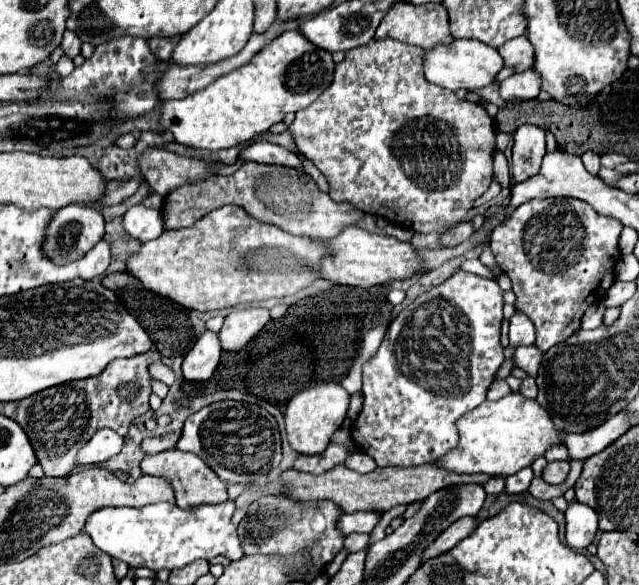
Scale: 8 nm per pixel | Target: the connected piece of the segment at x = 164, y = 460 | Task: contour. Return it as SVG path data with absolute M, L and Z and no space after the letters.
M169 449L169 451L161 451L157 455L149 455L141 461L141 471L147 475L157 475L157 477L161 475L161 477L173 481L176 504L185 511L195 509L197 505L217 505L217 503L227 501L225 481L215 477L215 473L211 473L211 469L207 469L207 465L203 465L203 461L199 457L195 457L193 453Z

